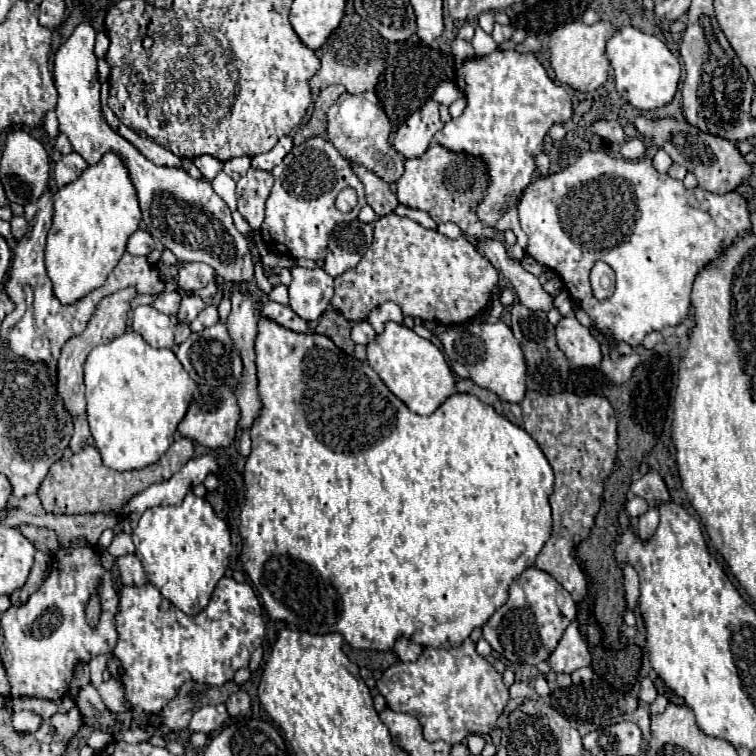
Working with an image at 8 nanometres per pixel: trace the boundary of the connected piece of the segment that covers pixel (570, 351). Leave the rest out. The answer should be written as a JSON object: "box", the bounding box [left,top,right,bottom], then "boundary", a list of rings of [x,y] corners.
{"box":[555,316,601,366],"boundary":[[[565,316],[555,326],[559,348],[575,366],[599,366],[601,346],[575,316]]]}

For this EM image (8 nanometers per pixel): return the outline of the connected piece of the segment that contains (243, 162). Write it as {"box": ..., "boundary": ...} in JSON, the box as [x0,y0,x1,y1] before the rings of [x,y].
{"box":[223,158,251,176],"boundary":[[[233,158],[231,162],[225,162],[223,172],[229,176],[243,176],[249,170],[251,158]]]}

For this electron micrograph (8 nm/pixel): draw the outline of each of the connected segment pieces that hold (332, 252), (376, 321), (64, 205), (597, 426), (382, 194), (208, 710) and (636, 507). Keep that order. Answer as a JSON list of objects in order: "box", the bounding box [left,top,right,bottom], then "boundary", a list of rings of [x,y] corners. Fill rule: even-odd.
[{"box":[323,220,373,278],"boundary":[[[353,220],[353,222],[337,226],[329,238],[329,252],[327,252],[323,270],[335,278],[335,276],[355,268],[355,264],[369,250],[371,240],[373,240],[371,224]]]},{"box":[367,302,403,334],"boundary":[[[383,302],[381,306],[373,308],[371,314],[369,314],[369,318],[367,318],[367,322],[375,328],[377,334],[383,330],[385,322],[389,322],[389,320],[393,320],[397,324],[403,322],[403,312],[401,312],[401,308],[395,302]]]},{"box":[45,152,141,304],"boundary":[[[107,152],[97,164],[87,166],[77,180],[59,188],[53,196],[53,202],[55,202],[55,216],[53,216],[53,228],[47,234],[45,266],[53,282],[53,292],[59,298],[59,302],[73,304],[91,290],[99,288],[113,272],[113,268],[117,266],[117,262],[125,252],[127,238],[139,228],[141,210],[137,202],[137,190],[129,178],[127,166],[115,152]]]},{"box":[457,378,617,602],"boundary":[[[469,378],[457,380],[457,390],[473,394],[481,402],[491,404],[497,414],[529,432],[529,436],[539,444],[545,458],[549,460],[555,472],[555,488],[549,498],[553,508],[553,532],[541,548],[535,568],[551,574],[573,596],[575,602],[581,602],[587,594],[587,578],[575,558],[575,548],[589,534],[595,522],[603,494],[603,482],[613,468],[617,452],[617,424],[609,400],[595,394],[577,396],[571,392],[541,396],[529,390],[523,402],[509,404],[493,392],[479,388]]]},{"box":[349,162,399,218],"boundary":[[[349,162],[353,174],[363,182],[365,186],[365,198],[367,204],[375,210],[375,214],[381,218],[385,214],[391,214],[391,210],[399,204],[397,196],[391,192],[389,184],[385,180],[381,180],[375,172],[367,170],[365,166],[357,164],[357,162]]]},{"box":[189,704,227,734],"boundary":[[[219,704],[219,706],[203,706],[193,714],[193,718],[189,722],[189,732],[211,734],[217,728],[221,728],[225,720],[227,720],[227,710],[225,710],[223,704]]]},{"box":[627,496,649,518],"boundary":[[[633,496],[629,502],[627,502],[627,512],[629,512],[629,516],[631,518],[637,518],[639,514],[643,514],[643,512],[647,512],[647,508],[649,508],[649,504],[643,500],[643,498],[639,498],[639,496]]]}]

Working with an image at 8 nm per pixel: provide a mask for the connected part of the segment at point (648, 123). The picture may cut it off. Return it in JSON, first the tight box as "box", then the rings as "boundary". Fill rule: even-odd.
{"box":[635,116,751,194],"boundary":[[[639,116],[635,120],[635,128],[639,136],[647,142],[647,146],[655,146],[665,150],[673,162],[685,166],[689,172],[695,174],[699,180],[699,186],[715,192],[715,194],[727,194],[733,192],[749,174],[751,166],[745,164],[743,156],[739,154],[737,146],[725,138],[713,136],[709,132],[701,132],[697,126],[689,124],[685,118],[671,118],[671,116],[661,116],[661,118],[645,118]]]}

